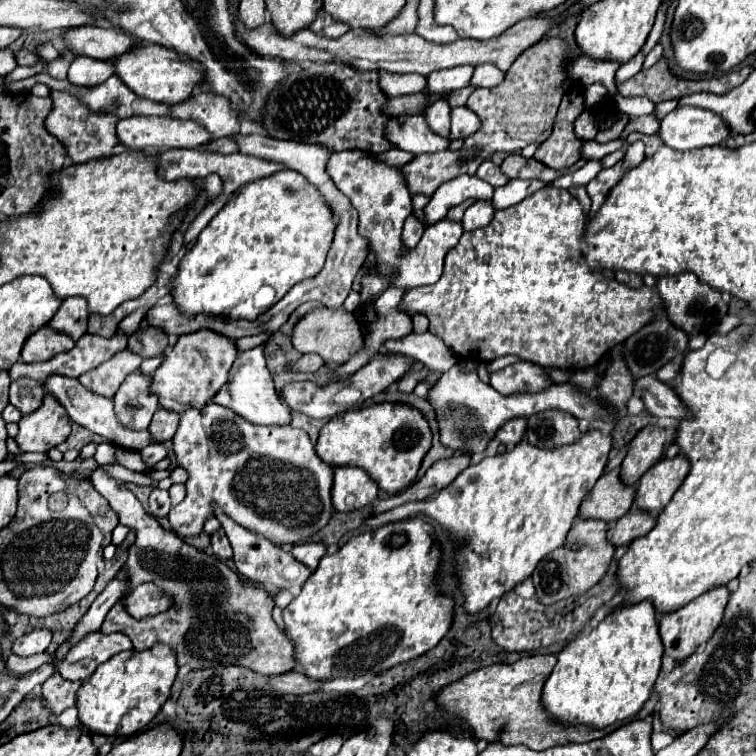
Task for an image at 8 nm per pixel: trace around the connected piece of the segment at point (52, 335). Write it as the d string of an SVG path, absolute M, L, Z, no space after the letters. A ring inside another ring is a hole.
M42 327L40 331L32 333L24 343L22 359L24 363L40 363L40 361L48 361L56 353L70 351L72 347L74 347L74 341L68 335Z

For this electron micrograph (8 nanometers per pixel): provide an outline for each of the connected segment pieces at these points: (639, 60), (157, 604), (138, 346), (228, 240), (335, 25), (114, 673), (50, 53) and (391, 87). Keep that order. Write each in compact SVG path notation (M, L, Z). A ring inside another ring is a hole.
M638 53L636 57L633 57L628 63L621 65L616 72L615 79L619 83L623 83L633 77L638 71L640 71L640 67L642 67L642 63L644 63L644 55L642 53Z
M142 583L128 595L124 605L132 617L142 619L166 611L170 607L170 599L154 583Z
M154 327L140 329L128 337L128 349L132 353L140 355L142 359L160 357L160 355L164 355L166 347L168 347L168 335Z
M282 169L248 183L216 213L194 247L180 259L178 271L168 283L174 305L188 317L222 311L228 321L252 321L296 283L320 273L334 229L330 209L302 173Z
M332 21L332 23L328 23L328 25L324 27L324 37L328 37L328 39L338 39L340 35L344 35L344 33L348 33L348 31L350 31L350 27L348 27L346 23Z
M154 645L148 651L124 651L102 663L96 673L82 683L76 693L78 719L90 733L134 735L142 731L170 697L170 687L178 673L176 655L168 645Z
M45 42L37 47L37 55L45 61L50 62L59 56L51 42Z
M416 73L380 75L380 87L388 97L398 97L398 95L410 95L424 91L426 89L426 77Z

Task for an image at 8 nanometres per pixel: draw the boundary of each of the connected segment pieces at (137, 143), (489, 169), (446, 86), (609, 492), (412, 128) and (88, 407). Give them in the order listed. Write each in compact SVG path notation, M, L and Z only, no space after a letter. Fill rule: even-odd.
M126 117L116 125L116 135L128 149L196 149L210 141L208 131L196 121L174 117Z
M486 159L480 167L478 167L478 171L476 171L476 175L480 177L480 179L484 179L484 181L488 181L492 187L500 187L500 185L504 185L504 183L508 183L508 179L500 173L500 169L490 161L490 159Z
M468 65L432 71L432 75L428 77L428 87L432 89L432 93L448 93L454 89L468 87L470 79L472 79L472 71L474 69Z
M620 469L604 473L592 491L584 497L578 517L580 519L598 519L612 523L628 513L634 501L634 487L624 487L620 481Z
M424 115L420 117L392 117L386 125L386 137L412 155L438 153L450 147L450 139L432 133Z
M48 375L48 379L44 381L44 391L54 395L56 401L60 401L60 405L68 411L68 417L70 421L82 425L82 427L88 427L90 431L102 435L106 441L114 443L116 447L118 445L126 445L124 449L134 449L134 451L140 451L144 449L146 445L150 445L150 433L148 431L128 431L124 427L120 427L116 415L114 415L114 407L112 407L112 401L110 399L104 399L92 391L88 391L78 379L68 379L66 375Z

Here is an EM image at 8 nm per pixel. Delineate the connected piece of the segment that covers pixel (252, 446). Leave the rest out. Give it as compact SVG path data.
M210 401L204 409L188 409L182 415L180 427L172 439L172 451L176 455L178 467L188 471L188 481L184 483L186 497L168 513L172 531L182 539L200 535L204 521L214 517L216 507L220 507L242 527L254 531L256 535L264 535L276 545L308 541L332 519L332 467L318 459L314 445L304 429L294 429L290 425L258 427L244 421L234 411Z

